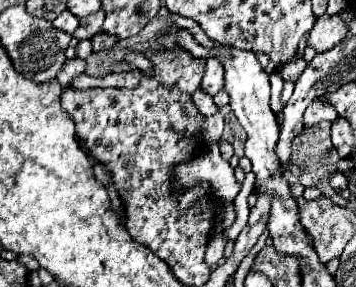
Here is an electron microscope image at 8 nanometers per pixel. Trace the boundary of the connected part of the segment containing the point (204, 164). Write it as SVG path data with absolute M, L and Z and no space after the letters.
M210 145L200 157L194 159L194 163L174 167L174 183L178 183L178 191L188 191L204 181L210 183L216 189L217 196L227 202L232 202L242 189L230 163L222 159L218 145Z

